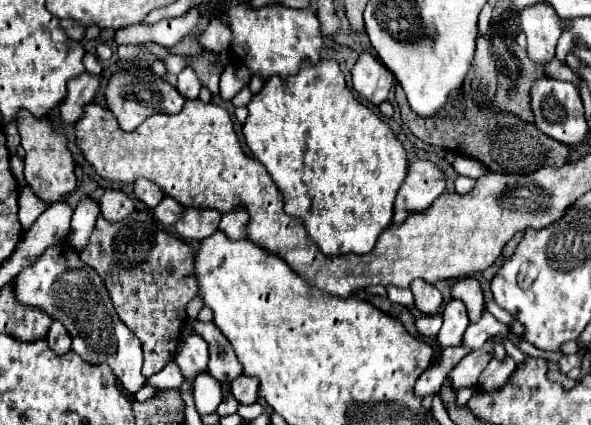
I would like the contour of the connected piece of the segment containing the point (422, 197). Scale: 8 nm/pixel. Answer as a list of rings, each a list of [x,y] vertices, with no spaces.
[[[414,161],[408,167],[408,177],[400,187],[394,203],[394,221],[402,223],[408,215],[428,209],[444,191],[444,173],[430,161]]]

